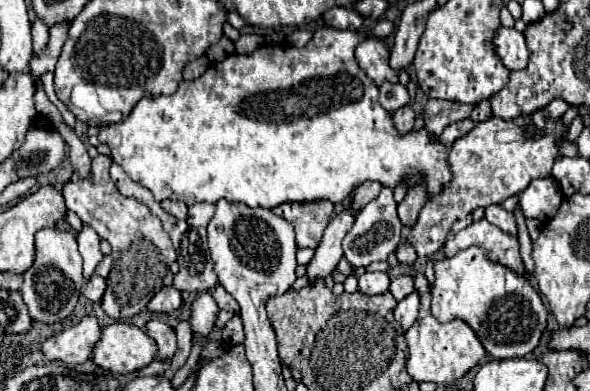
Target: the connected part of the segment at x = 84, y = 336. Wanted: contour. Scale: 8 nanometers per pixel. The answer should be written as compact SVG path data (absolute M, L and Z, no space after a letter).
M83 317L81 323L49 337L43 343L47 359L63 361L65 365L81 365L91 357L91 349L101 335L101 327L95 317Z

